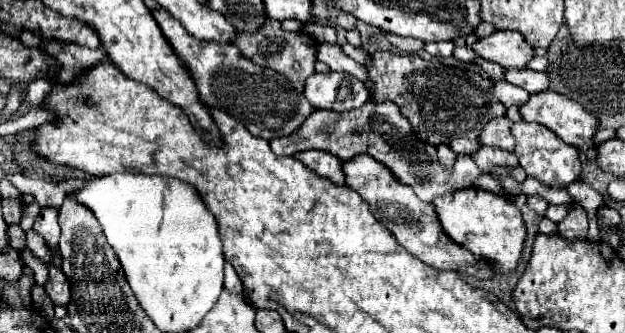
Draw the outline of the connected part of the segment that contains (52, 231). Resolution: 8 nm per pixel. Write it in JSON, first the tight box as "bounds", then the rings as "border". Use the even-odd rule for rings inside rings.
{"bounds":[33,208,61,256],"border":[[[41,208],[39,216],[33,222],[33,230],[43,236],[43,240],[47,242],[47,248],[55,254],[61,256],[59,252],[59,224],[57,224],[57,208]]]}

